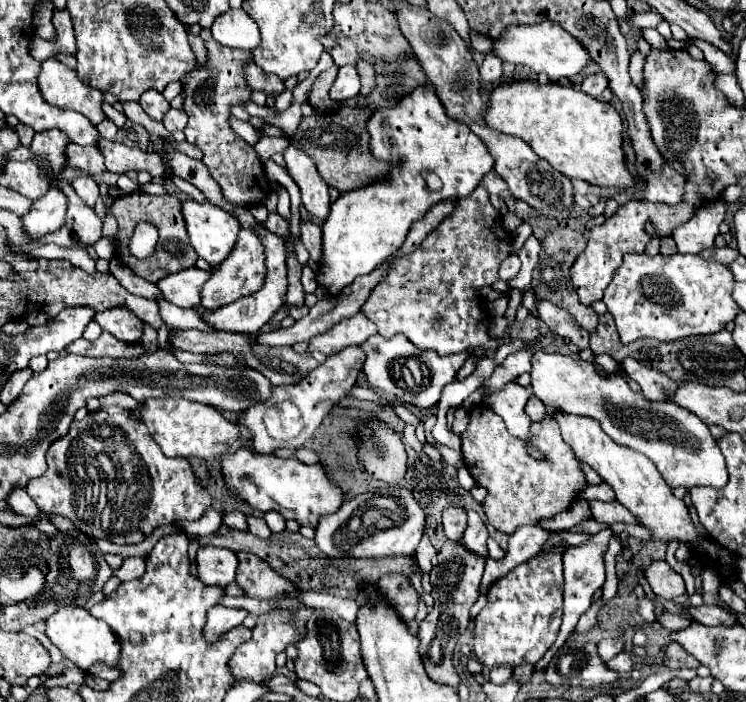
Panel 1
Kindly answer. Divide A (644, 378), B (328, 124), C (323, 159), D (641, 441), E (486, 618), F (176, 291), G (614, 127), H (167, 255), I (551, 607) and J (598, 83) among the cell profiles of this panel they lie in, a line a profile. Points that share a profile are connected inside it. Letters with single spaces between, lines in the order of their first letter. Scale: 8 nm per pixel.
A
B C
D
E I
F
G
H
J

